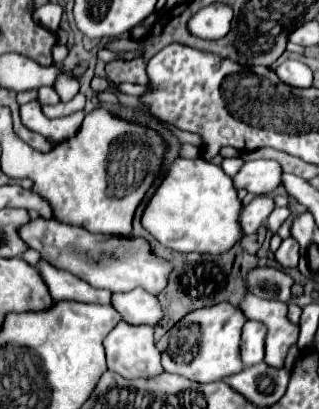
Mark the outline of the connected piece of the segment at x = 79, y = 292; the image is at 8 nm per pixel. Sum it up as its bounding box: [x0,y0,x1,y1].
[36,259,112,303]

